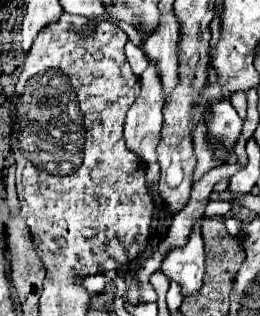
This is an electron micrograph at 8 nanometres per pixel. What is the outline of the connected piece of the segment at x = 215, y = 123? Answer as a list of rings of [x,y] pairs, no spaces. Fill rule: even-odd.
[[[213,101],[211,109],[207,113],[207,125],[209,125],[209,137],[211,141],[223,141],[223,145],[233,151],[235,139],[241,131],[241,117],[233,109],[229,101]]]

